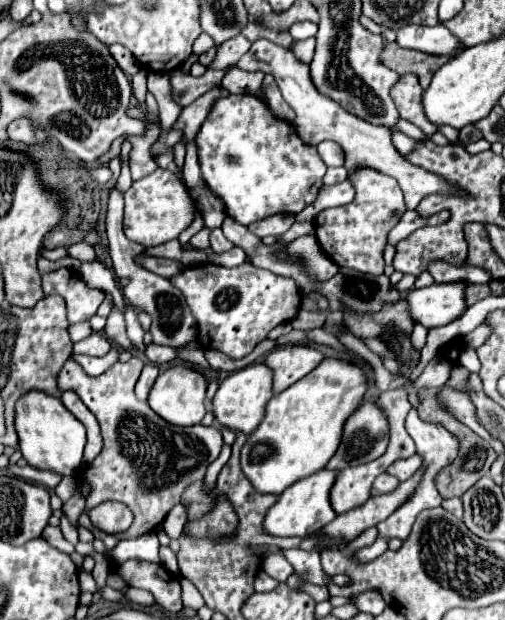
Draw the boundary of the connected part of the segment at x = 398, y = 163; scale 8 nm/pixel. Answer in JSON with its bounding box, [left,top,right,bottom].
[237,39,465,209]

